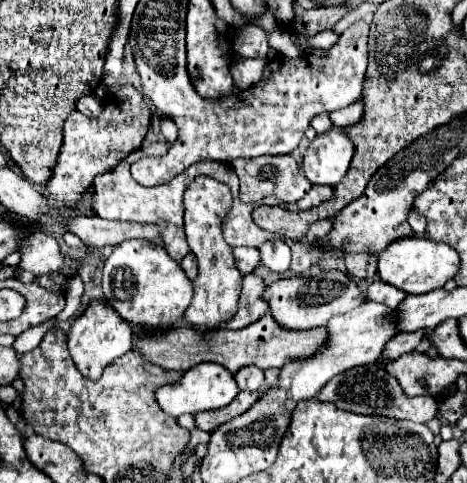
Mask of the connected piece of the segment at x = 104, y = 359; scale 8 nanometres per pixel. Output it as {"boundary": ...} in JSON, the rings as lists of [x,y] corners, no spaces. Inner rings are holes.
{"boundary":[[[102,300],[90,302],[84,314],[72,322],[72,328],[68,334],[68,348],[76,368],[94,382],[102,376],[108,364],[112,364],[116,358],[132,350],[132,346],[134,346],[132,328],[128,328],[128,322],[120,320],[120,314],[116,314],[116,310]]]}

